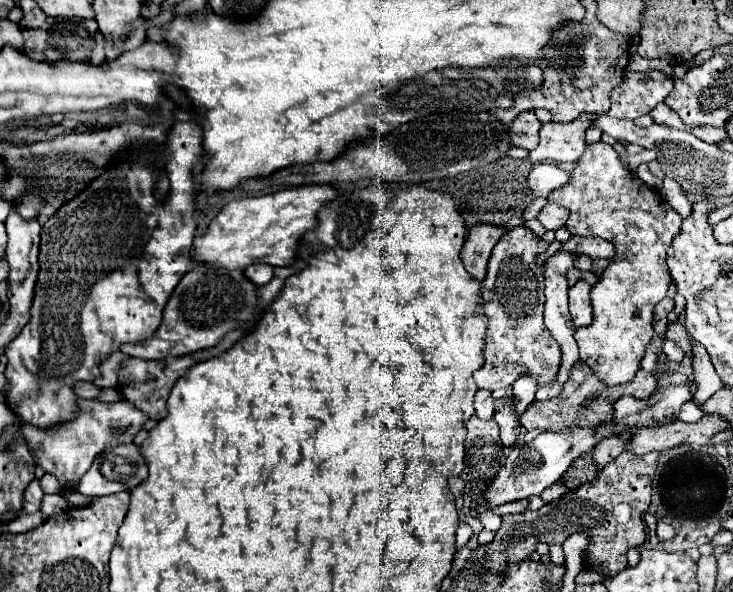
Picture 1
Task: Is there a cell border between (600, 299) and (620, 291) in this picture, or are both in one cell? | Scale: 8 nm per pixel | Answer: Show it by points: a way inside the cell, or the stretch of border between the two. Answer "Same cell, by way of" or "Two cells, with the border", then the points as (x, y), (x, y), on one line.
Same cell, by way of (610, 295)

